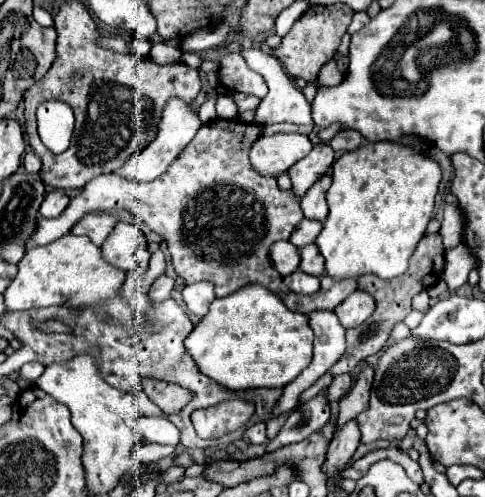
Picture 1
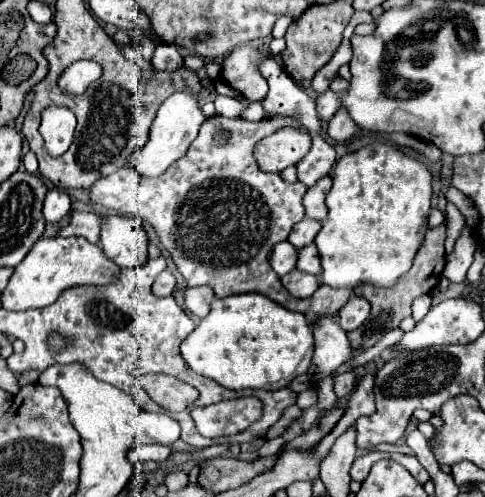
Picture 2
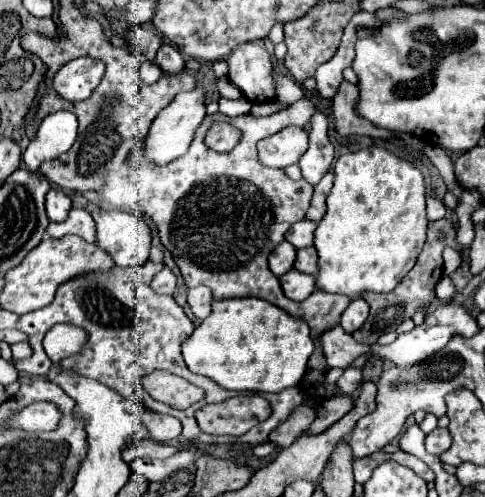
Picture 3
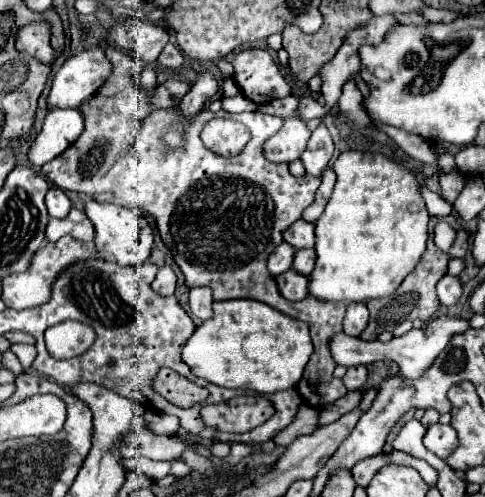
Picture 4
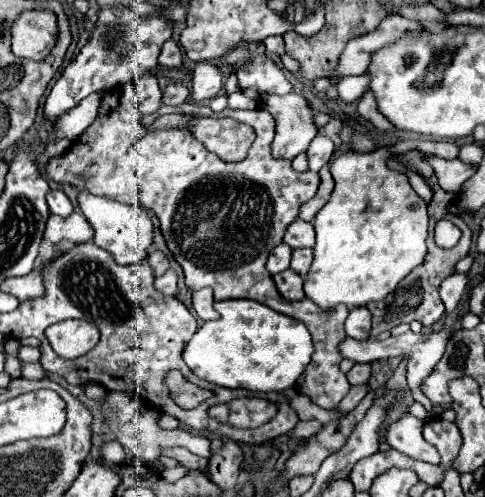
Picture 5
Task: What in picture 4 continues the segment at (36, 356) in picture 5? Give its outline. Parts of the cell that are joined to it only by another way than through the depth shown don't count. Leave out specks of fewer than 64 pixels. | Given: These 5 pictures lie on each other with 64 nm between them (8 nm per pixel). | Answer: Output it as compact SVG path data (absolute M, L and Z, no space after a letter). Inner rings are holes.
M12 344L10 350L18 356L20 364L24 366L24 370L28 370L30 364L32 364L32 360L36 358L36 348L34 346L28 346L28 344Z

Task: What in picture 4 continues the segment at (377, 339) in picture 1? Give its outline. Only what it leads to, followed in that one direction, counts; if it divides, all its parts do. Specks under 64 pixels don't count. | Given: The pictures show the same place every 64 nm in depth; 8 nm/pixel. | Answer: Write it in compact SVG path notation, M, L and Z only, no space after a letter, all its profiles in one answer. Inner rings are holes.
M444 216L444 218L430 218L430 224L428 224L428 248L426 252L422 254L418 266L406 276L406 280L400 284L400 288L394 292L394 296L390 298L376 298L376 300L368 300L366 306L370 310L370 320L368 320L368 326L364 328L364 332L360 334L360 340L376 340L382 332L386 330L394 330L398 324L402 324L404 320L424 320L428 322L438 310L440 310L440 304L438 304L438 296L436 296L436 282L446 274L446 264L448 264L448 258L450 256L456 256L456 258L464 258L466 250L468 250L468 232L460 226L460 222L454 218L454 216ZM438 222L448 222L452 224L452 228L456 230L456 240L450 248L450 252L442 252L436 244L434 244L434 226Z

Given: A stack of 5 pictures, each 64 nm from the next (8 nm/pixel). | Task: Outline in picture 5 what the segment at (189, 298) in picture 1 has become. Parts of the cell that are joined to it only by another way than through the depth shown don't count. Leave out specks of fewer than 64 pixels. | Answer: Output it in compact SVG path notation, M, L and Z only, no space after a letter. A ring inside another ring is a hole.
M204 288L204 290L198 290L192 294L192 306L202 320L216 320L218 318L218 312L212 308L212 304L214 304L212 288Z

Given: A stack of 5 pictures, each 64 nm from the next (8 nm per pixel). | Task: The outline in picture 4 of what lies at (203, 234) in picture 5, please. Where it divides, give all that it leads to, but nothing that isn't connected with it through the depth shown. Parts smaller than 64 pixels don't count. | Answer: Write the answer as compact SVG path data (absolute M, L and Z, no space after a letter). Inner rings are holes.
M168 108L152 112L152 116L144 120L144 128L128 152L130 166L112 190L114 204L130 208L136 206L154 216L162 242L172 252L174 262L180 266L188 288L208 286L214 292L214 300L260 300L292 318L308 322L314 352L298 383L298 392L310 406L322 406L338 400L346 394L346 388L342 380L332 378L336 364L330 356L328 340L332 334L342 330L346 302L328 302L314 296L308 296L302 302L288 302L266 268L268 254L282 242L284 230L300 220L302 212L312 204L320 178L294 178L286 164L272 164L264 160L260 144L280 130L284 120L278 116L262 112L228 114L224 110L204 110L192 122L184 148L164 156L160 150L160 132L168 128L172 116L174 112ZM212 118L230 118L242 122L250 130L252 138L238 156L224 158L202 144L200 132Z

